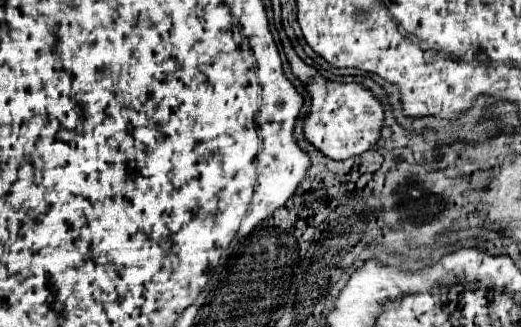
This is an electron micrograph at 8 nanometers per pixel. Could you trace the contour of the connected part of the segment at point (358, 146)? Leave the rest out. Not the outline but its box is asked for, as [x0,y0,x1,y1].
[291,62,383,160]

